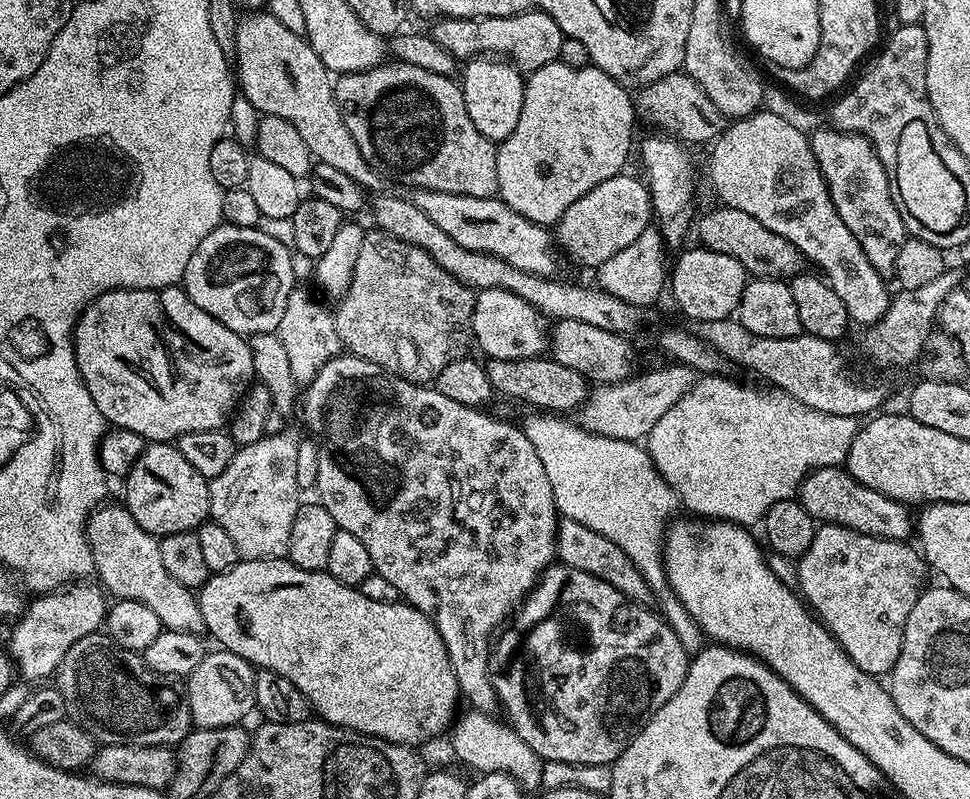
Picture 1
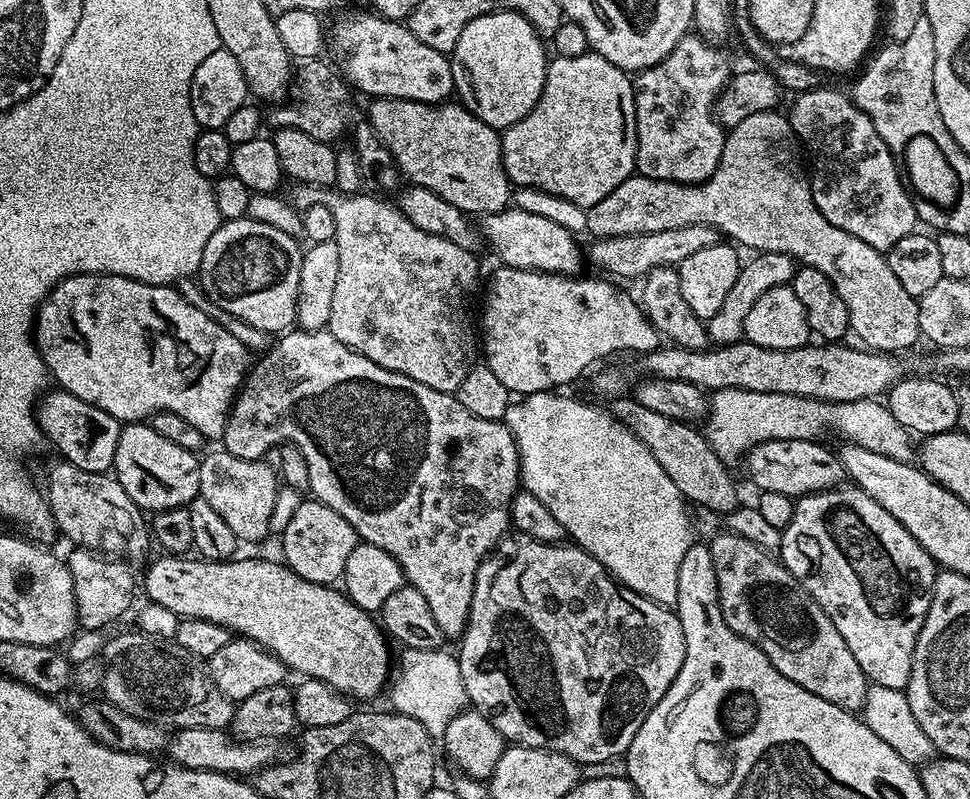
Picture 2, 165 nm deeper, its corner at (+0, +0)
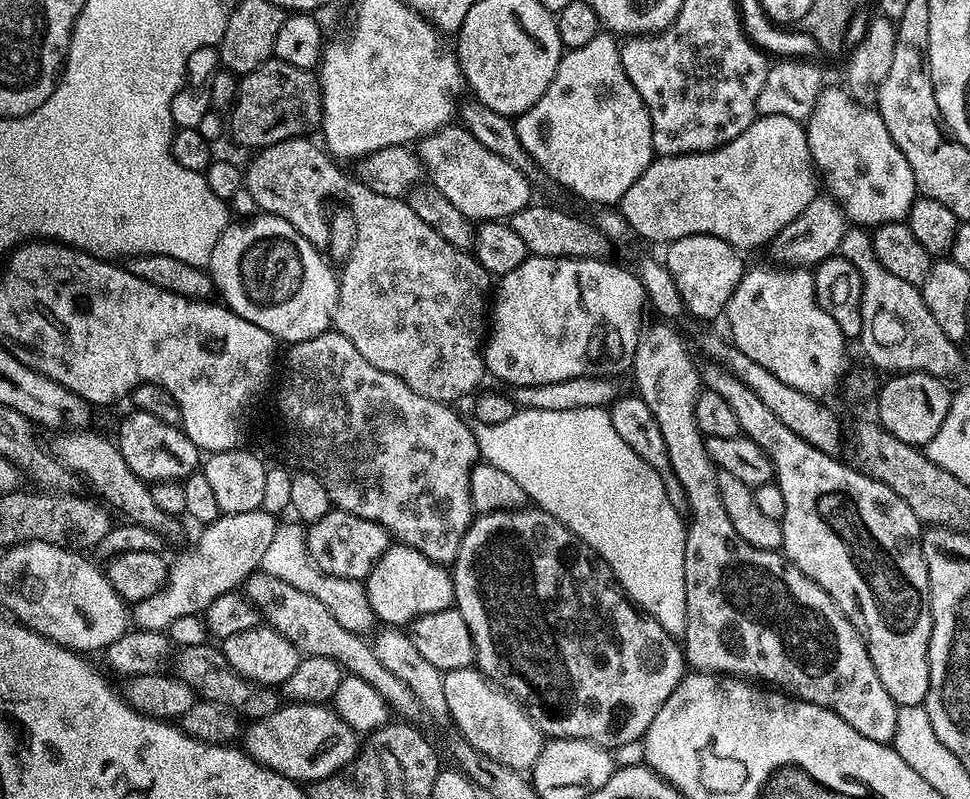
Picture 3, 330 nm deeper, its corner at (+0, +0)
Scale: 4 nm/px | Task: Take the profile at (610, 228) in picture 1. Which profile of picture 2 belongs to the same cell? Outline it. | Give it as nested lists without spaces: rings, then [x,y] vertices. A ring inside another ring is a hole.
[[[773,110],[762,114],[750,114],[750,118],[738,122],[738,126],[734,126],[727,133],[722,158],[714,174],[703,184],[685,186],[678,182],[651,180],[634,174],[629,180],[622,182],[618,190],[606,194],[602,202],[587,209],[588,228],[593,232],[591,235],[596,238],[630,234],[641,236],[647,232],[674,230],[678,226],[705,224],[718,229],[721,237],[735,242],[741,249],[756,248],[752,250],[757,253],[786,254],[803,267],[822,270],[822,274],[830,278],[834,290],[838,290],[838,298],[846,302],[846,310],[850,314],[851,335],[856,335],[865,349],[873,352],[903,353],[908,350],[904,348],[921,339],[917,297],[906,294],[905,288],[898,283],[898,278],[894,278],[885,253],[868,246],[853,234],[831,225],[822,216],[811,196],[809,173],[805,165],[804,168],[800,165],[802,152],[798,147],[797,136],[789,124],[789,117],[784,114],[779,116],[778,113],[779,111]]]

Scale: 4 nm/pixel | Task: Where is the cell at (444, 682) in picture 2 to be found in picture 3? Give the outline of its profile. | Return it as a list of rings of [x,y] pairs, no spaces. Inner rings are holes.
[[[281,523],[277,527],[274,542],[270,542],[269,549],[262,557],[259,571],[272,574],[274,578],[280,578],[282,582],[290,582],[290,586],[298,586],[298,590],[306,590],[306,594],[314,594],[314,598],[318,598],[318,602],[322,602],[322,606],[326,606],[326,610],[330,610],[330,614],[334,614],[334,618],[338,618],[339,624],[346,626],[346,630],[361,634],[371,633],[372,624],[375,625],[377,619],[372,613],[363,583],[323,572],[308,553],[307,531],[299,523],[291,523]]]

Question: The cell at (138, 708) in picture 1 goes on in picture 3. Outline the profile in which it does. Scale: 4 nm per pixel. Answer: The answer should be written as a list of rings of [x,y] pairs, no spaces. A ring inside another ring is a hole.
[[[207,642],[195,645],[193,648],[181,647],[178,652],[180,653],[178,675],[196,691],[199,699],[218,702],[222,706],[232,708],[235,712],[247,717],[249,721],[266,718],[281,708],[282,696],[275,687],[253,684],[252,681],[242,678],[236,673],[234,666],[226,662],[223,651],[219,647],[211,648],[211,646],[212,644]]]

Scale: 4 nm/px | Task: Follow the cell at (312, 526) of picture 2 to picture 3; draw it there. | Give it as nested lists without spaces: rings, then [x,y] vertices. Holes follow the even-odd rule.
[[[333,510],[327,512],[318,522],[307,525],[308,553],[312,561],[323,572],[347,580],[367,580],[372,565],[382,558],[390,547],[388,531],[366,518],[358,518],[353,512]]]

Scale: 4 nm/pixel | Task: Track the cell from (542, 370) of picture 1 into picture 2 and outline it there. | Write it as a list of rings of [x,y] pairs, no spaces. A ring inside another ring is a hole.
[[[631,395],[617,396],[611,401],[610,411],[625,428],[628,428],[654,454],[658,466],[666,470],[670,482],[678,486],[689,505],[709,508],[712,512],[732,512],[736,508],[736,484],[728,473],[729,465],[720,459],[708,444],[707,435],[699,427],[683,420],[671,420],[666,414],[646,410],[642,402]]]

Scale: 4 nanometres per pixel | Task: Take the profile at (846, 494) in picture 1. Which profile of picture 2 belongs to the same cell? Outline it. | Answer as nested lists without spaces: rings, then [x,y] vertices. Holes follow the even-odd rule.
[[[767,440],[754,446],[746,454],[748,460],[748,476],[757,484],[760,492],[777,492],[793,498],[809,496],[812,492],[822,492],[826,488],[834,488],[845,483],[844,467],[839,455],[832,452],[824,442],[815,440]]]

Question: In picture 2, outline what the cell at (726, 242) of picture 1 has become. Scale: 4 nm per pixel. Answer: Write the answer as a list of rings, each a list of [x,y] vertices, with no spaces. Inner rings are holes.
[[[695,224],[694,226],[678,226],[674,230],[658,230],[657,232],[647,232],[639,236],[630,234],[629,236],[610,236],[596,238],[592,245],[586,248],[586,260],[596,268],[601,268],[609,277],[621,276],[624,280],[642,278],[652,268],[670,268],[678,266],[690,254],[702,250],[706,246],[714,246],[721,243],[720,231],[705,224]]]

